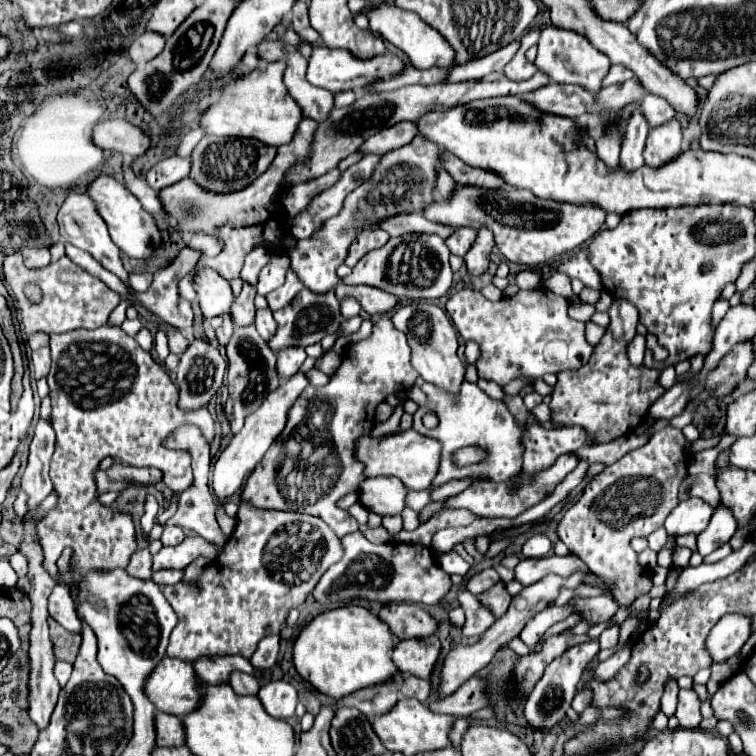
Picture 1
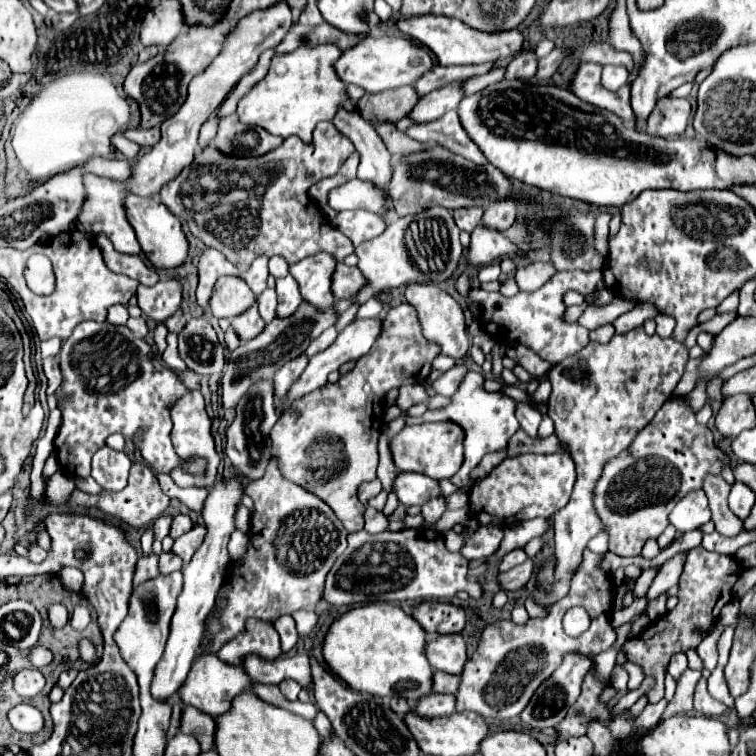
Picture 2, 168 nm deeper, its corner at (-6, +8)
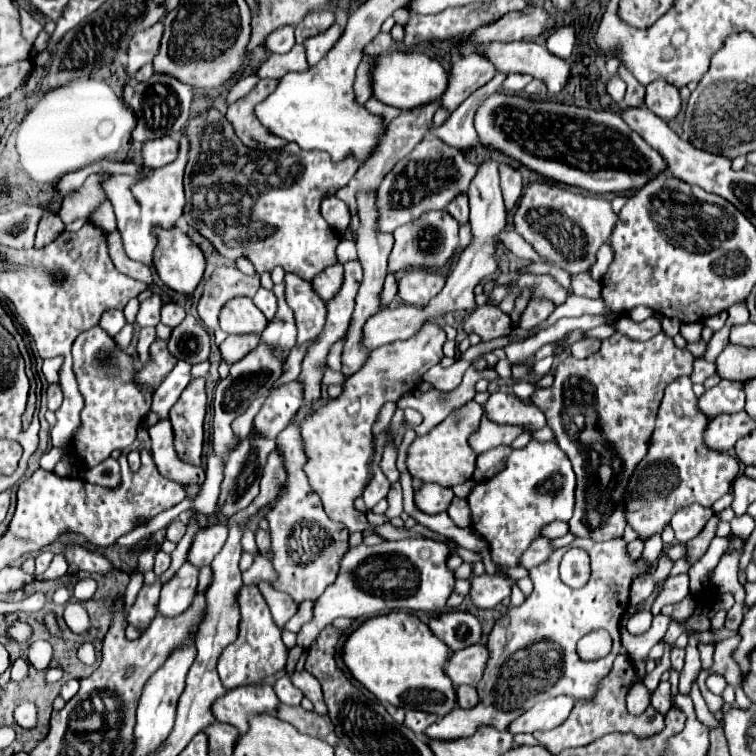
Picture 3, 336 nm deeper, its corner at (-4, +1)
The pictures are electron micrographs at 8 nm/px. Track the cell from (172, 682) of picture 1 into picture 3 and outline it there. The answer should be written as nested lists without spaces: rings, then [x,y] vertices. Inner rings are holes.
[[[255,684],[229,690],[227,696],[215,702],[213,714],[219,722],[227,722],[243,734],[249,728],[251,716],[277,714],[279,704],[281,702],[269,684]]]

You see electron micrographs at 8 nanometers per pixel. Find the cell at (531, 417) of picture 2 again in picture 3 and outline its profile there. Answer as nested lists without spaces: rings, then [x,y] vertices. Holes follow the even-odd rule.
[[[493,392],[483,408],[487,418],[499,424],[517,424],[529,430],[541,430],[545,426],[545,416],[535,404],[523,402],[505,392]]]

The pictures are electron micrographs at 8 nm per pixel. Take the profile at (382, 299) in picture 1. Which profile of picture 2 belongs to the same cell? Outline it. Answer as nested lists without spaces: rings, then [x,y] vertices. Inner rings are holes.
[[[343,263],[337,265],[333,273],[333,285],[331,285],[335,299],[355,297],[363,289],[363,285],[365,285],[365,277],[357,267],[347,267]]]

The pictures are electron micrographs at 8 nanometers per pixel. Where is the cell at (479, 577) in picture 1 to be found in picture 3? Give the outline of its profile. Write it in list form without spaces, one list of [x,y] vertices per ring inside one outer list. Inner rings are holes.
[[[539,538],[535,540],[529,550],[521,556],[521,566],[525,566],[527,570],[543,564],[551,554],[555,552],[555,546],[551,544],[551,538]]]

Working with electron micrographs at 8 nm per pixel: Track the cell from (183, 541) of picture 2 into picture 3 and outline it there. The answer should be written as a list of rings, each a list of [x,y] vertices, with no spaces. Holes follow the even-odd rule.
[[[215,524],[215,526],[199,530],[193,540],[193,546],[187,554],[187,560],[199,568],[209,566],[213,562],[213,558],[219,554],[219,550],[223,548],[223,544],[227,540],[227,532],[229,532],[229,528],[223,524]]]

